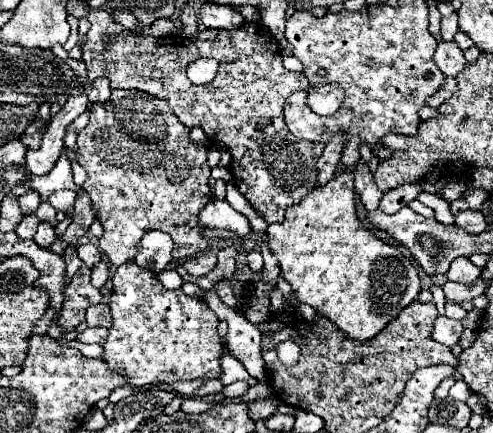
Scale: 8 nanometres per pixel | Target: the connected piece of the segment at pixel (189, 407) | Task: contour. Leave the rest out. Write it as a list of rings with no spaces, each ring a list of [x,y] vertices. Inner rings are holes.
[[[202,397],[202,399],[185,399],[182,403],[182,411],[188,414],[199,414],[204,413],[212,405],[214,403],[210,403],[208,397]]]

